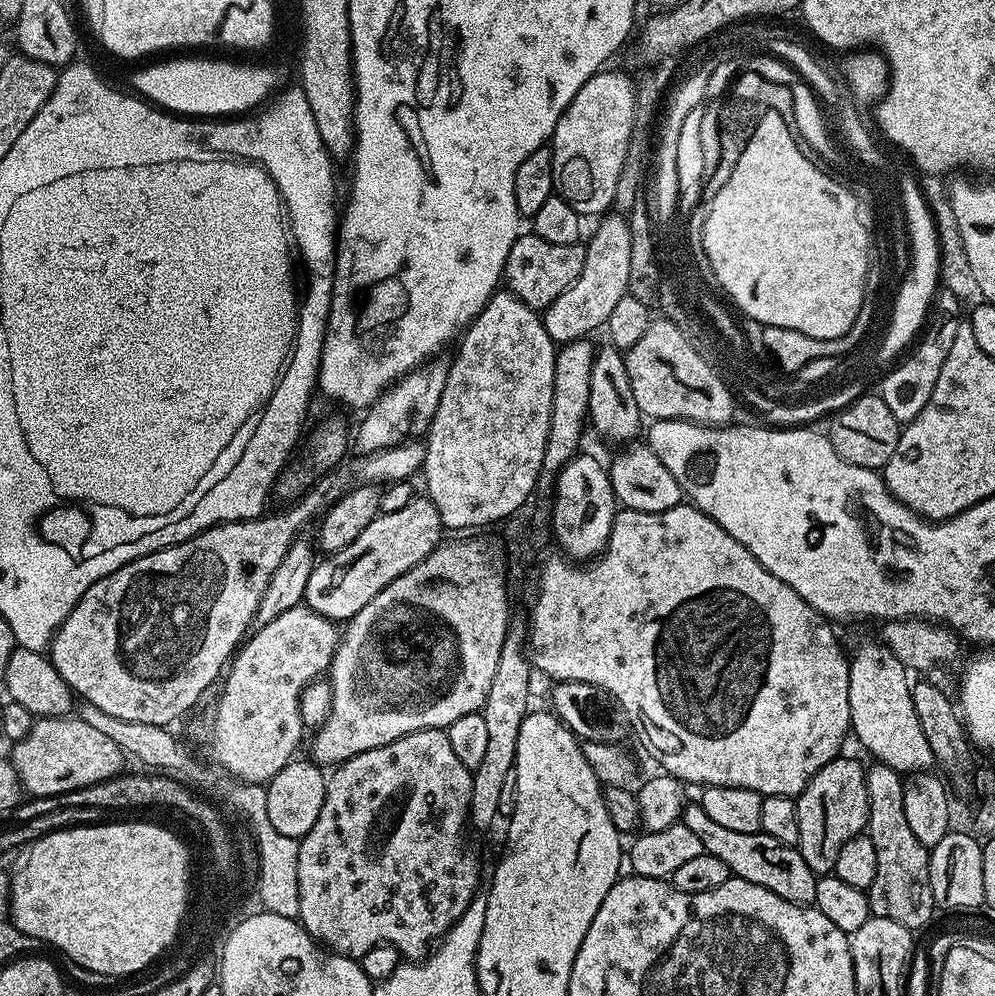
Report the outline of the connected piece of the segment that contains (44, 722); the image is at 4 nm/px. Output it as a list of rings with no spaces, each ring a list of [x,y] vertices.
[[[76,714],[37,719],[30,734],[15,741],[11,748],[10,759],[20,779],[21,789],[32,798],[60,797],[64,792],[112,780],[125,771],[125,749],[123,752],[98,725],[91,724],[88,720],[79,720]]]

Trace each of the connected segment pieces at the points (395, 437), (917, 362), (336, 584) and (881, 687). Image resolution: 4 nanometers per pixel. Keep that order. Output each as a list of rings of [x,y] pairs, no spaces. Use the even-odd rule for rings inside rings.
[[[433,358],[391,384],[363,413],[364,421],[357,428],[355,425],[355,451],[357,448],[357,453],[360,454],[381,452],[423,437],[438,410],[438,402],[442,402],[442,390],[446,387],[448,366],[447,359]]]
[[[937,291],[934,299],[934,315],[919,337],[920,345],[912,353],[909,351],[895,367],[883,373],[878,384],[878,387],[880,386],[878,395],[882,398],[882,402],[886,402],[886,406],[890,406],[890,414],[894,414],[894,418],[899,420],[901,425],[908,424],[918,414],[922,414],[922,406],[930,402],[930,394],[934,394],[934,382],[938,382],[938,374],[946,363],[946,354],[950,354],[950,346],[958,334],[958,326],[961,323],[959,316],[959,298],[952,292]]]
[[[427,498],[412,500],[406,506],[402,506],[402,510],[380,512],[374,518],[374,522],[370,522],[370,526],[366,526],[366,530],[362,530],[362,534],[358,534],[354,542],[350,542],[350,546],[325,555],[317,563],[315,570],[310,574],[310,582],[306,582],[303,603],[327,620],[333,622],[351,620],[354,614],[358,614],[358,610],[362,610],[362,606],[366,606],[366,602],[370,602],[370,598],[374,598],[374,594],[386,590],[386,586],[390,586],[394,578],[406,574],[411,568],[418,566],[418,562],[425,560],[441,544],[440,532],[442,533],[440,515]]]
[[[883,642],[877,644],[860,644],[853,652],[850,652],[850,659],[848,661],[848,681],[850,682],[850,718],[852,719],[852,727],[850,729],[851,735],[856,735],[856,740],[869,752],[873,757],[873,761],[885,764],[894,769],[895,772],[901,774],[924,774],[929,771],[928,767],[933,767],[934,757],[930,750],[930,742],[926,742],[926,734],[922,734],[922,722],[918,722],[918,714],[914,711],[914,698],[912,697],[912,684],[910,683],[909,669],[905,668],[902,662],[898,662],[898,658],[894,658],[894,654],[888,649],[888,645]]]

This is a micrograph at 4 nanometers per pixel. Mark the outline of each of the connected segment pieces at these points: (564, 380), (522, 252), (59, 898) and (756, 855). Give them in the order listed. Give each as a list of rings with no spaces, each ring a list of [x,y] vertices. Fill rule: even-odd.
[[[585,338],[583,340],[575,340],[572,344],[563,345],[556,353],[556,369],[554,370],[554,398],[552,399],[552,413],[550,414],[550,430],[548,431],[548,441],[546,442],[546,454],[544,455],[544,472],[548,474],[555,474],[560,469],[565,468],[568,463],[576,457],[581,451],[580,439],[584,436],[584,424],[586,428],[586,421],[588,420],[588,403],[590,402],[590,370],[594,366],[594,358],[596,357],[597,345],[591,344],[591,339]]]
[[[521,234],[517,236],[506,258],[502,280],[507,291],[526,302],[526,306],[543,310],[551,306],[558,294],[562,294],[576,281],[585,266],[586,247],[583,243],[558,246],[554,242],[546,242],[546,238],[538,238],[535,234]]]
[[[105,822],[61,828],[59,832],[39,837],[28,848],[27,865],[16,868],[12,877],[12,892],[9,894],[11,924],[34,942],[40,943],[41,940],[44,944],[53,944],[66,959],[76,963],[77,969],[85,968],[106,978],[132,976],[147,964],[155,965],[165,955],[163,952],[177,943],[180,923],[190,912],[190,848],[170,829],[160,824],[140,823]]]
[[[692,802],[682,813],[682,822],[702,838],[704,851],[714,854],[714,858],[722,858],[726,866],[732,871],[733,877],[746,882],[754,882],[754,886],[766,886],[778,898],[786,898],[795,904],[811,905],[816,898],[817,873],[806,866],[806,858],[802,858],[799,848],[778,842],[778,838],[770,838],[765,832],[751,832],[741,834],[721,826],[719,822],[710,819],[710,814],[702,810],[698,802]]]

